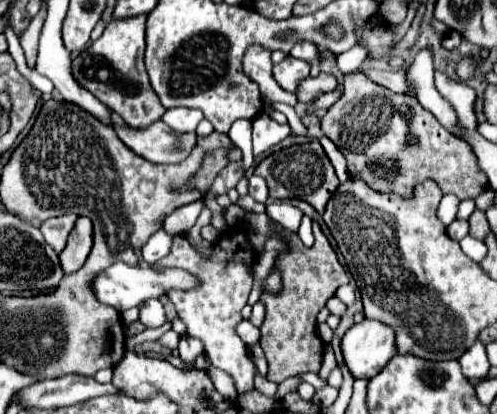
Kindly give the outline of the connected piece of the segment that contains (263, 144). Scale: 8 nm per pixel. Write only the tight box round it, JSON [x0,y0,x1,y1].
[252,112,290,158]

